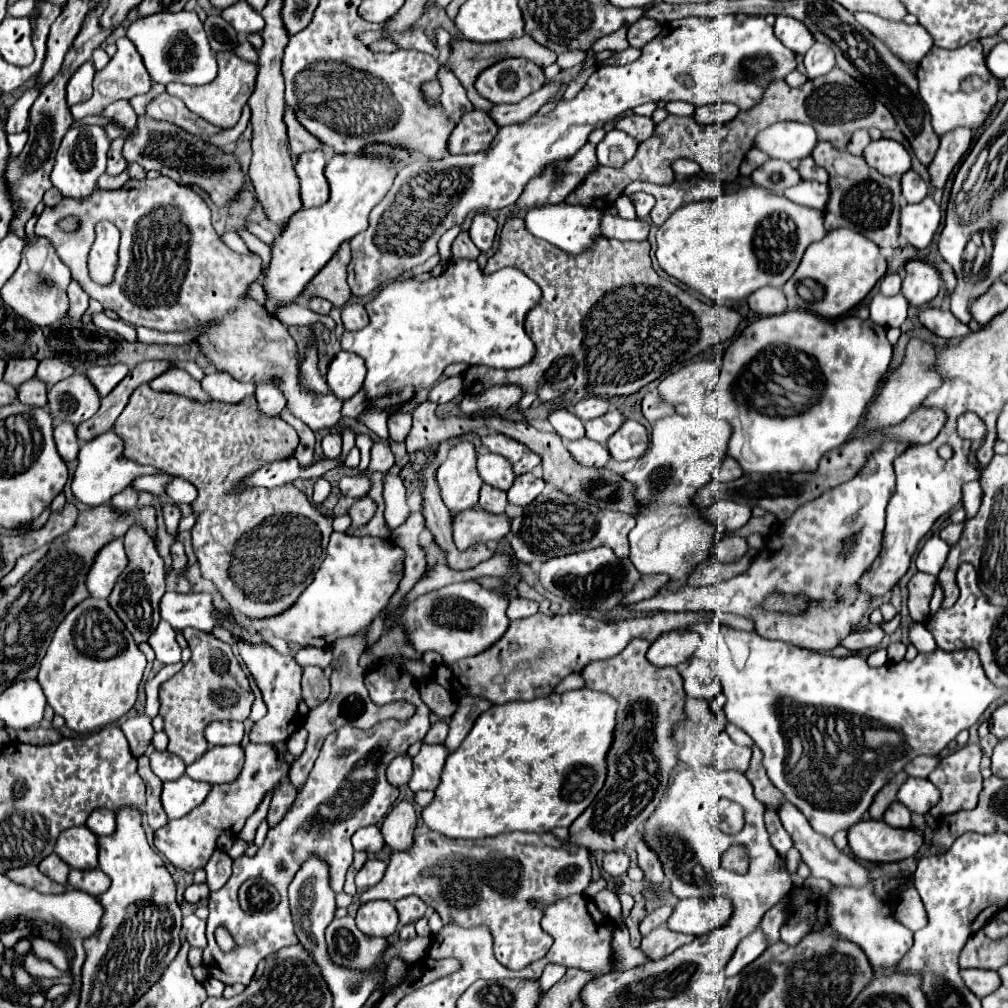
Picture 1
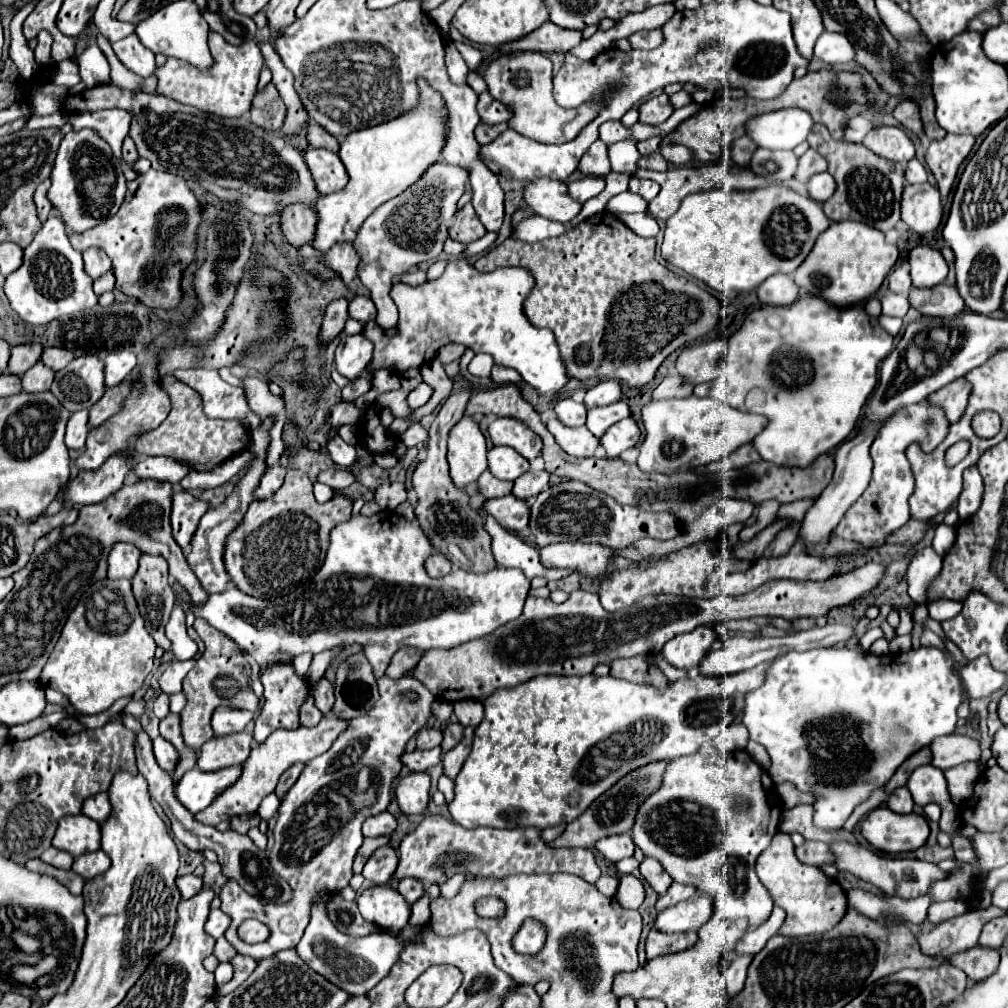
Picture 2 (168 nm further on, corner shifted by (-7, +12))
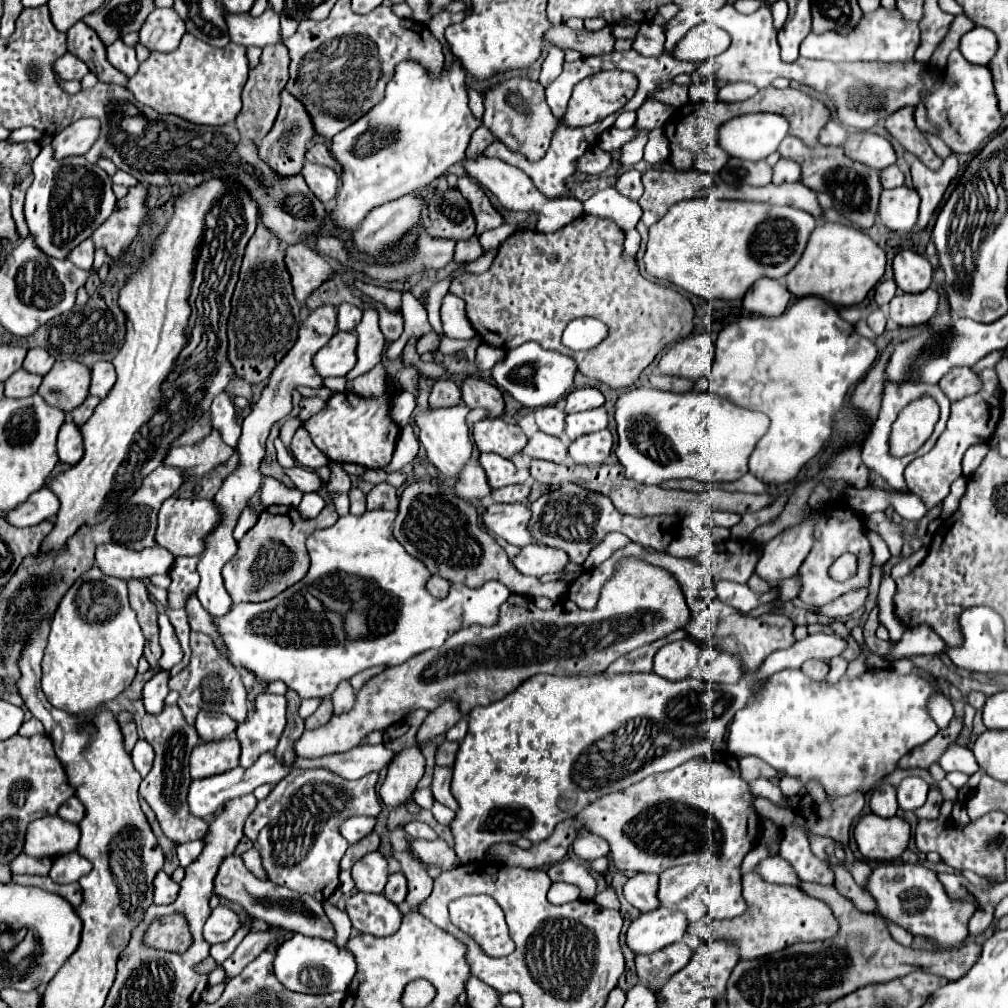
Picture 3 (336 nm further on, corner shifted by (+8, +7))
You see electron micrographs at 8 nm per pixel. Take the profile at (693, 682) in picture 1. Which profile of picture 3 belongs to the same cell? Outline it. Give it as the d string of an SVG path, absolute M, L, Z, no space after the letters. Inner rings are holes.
M719 653L717 659L709 661L703 669L701 669L701 677L703 681L711 681L711 683L737 683L743 675L743 665L739 657L727 655L727 653Z

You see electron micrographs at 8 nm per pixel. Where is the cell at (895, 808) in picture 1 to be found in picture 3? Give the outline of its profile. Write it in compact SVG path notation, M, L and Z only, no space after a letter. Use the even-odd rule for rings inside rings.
M881 783L871 795L871 811L879 817L895 817L897 809L897 789L889 783Z

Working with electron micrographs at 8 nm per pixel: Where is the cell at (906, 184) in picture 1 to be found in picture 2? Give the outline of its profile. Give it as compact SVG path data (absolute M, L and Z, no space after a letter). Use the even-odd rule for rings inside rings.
M916 158L906 164L906 182L908 184L920 184L920 182L926 182L926 180L928 180L928 174Z

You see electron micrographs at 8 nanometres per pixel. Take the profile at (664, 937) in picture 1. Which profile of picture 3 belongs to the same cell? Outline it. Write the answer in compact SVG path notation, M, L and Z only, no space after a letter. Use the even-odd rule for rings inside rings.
M683 941L673 943L651 955L637 955L635 965L637 965L639 981L643 981L645 985L659 987L673 973L681 971L681 967L685 967L689 963L691 955L693 955L693 951Z

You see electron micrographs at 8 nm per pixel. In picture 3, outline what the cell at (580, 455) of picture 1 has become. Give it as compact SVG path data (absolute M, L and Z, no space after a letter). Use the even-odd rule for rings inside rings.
M537 431L537 433L527 441L527 445L523 447L521 453L529 455L531 459L565 463L565 461L567 461L567 443L561 441L559 437L545 435L545 433Z

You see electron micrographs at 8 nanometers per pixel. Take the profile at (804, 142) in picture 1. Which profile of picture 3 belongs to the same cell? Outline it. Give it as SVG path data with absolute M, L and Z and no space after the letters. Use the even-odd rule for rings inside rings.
M741 115L719 129L719 145L731 157L745 161L761 161L777 151L787 131L789 123L781 115Z

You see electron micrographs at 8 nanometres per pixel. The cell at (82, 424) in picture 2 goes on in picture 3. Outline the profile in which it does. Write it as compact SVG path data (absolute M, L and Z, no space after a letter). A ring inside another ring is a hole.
M67 415L61 431L59 431L59 437L57 437L57 449L59 449L59 459L61 463L69 465L69 467L75 467L85 449L83 449L83 437L81 437L81 431L79 427L73 423L73 419Z

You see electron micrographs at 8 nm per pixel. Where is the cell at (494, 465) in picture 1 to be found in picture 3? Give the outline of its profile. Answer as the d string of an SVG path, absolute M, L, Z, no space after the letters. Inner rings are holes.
M483 453L479 457L481 467L487 473L487 481L491 485L491 489L501 489L507 485L515 485L515 483L525 483L529 479L529 471L527 469L517 469L513 465L513 461L503 459L499 455L489 455Z

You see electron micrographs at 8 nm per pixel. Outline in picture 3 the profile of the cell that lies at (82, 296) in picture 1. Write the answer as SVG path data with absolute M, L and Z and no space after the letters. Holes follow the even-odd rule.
M85 239L81 245L77 245L71 255L69 255L69 261L73 261L79 269L91 269L93 265L93 253L95 253L95 245L91 239Z

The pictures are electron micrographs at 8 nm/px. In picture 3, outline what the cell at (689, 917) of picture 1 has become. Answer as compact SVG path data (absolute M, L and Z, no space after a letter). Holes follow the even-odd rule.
M659 907L639 915L625 933L625 943L635 955L655 953L683 939L687 919L681 911Z

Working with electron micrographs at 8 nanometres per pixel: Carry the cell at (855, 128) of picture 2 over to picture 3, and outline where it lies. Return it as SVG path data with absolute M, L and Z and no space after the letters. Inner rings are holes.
M829 121L819 133L819 143L821 145L841 145L845 137L847 137L847 129L837 121Z

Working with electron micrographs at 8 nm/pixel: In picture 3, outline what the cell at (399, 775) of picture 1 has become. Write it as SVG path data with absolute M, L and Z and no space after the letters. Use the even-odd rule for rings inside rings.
M445 701L441 709L433 709L433 713L429 713L429 717L423 721L417 733L417 743L423 745L437 735L445 735L461 719L463 713L457 709L457 705L453 705L453 701Z

